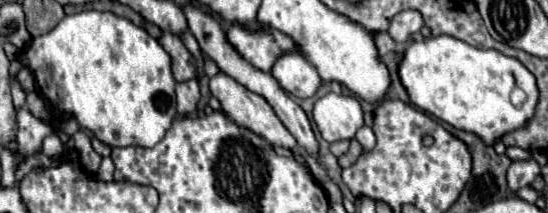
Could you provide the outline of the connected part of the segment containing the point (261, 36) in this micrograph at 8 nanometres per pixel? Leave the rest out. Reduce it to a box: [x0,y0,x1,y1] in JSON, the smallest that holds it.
[225,24,297,72]

